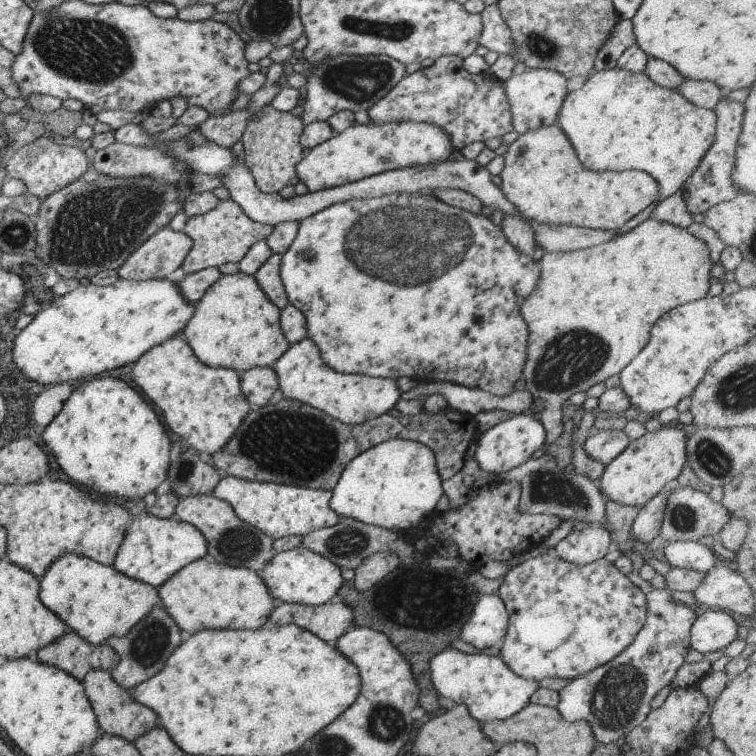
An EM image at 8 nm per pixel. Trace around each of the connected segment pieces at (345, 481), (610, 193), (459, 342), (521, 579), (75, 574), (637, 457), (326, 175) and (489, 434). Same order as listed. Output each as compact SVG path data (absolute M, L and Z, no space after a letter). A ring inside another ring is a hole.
M393 438L364 450L342 468L337 484L331 490L332 495L328 505L340 518L354 518L366 525L406 533L436 514L433 508L444 493L442 482L436 469L432 449L427 448L420 441Z
M555 124L524 132L508 146L499 177L505 198L522 214L543 224L575 224L613 230L657 198L657 181L647 172L591 172L581 168L565 133Z
M429 191L424 193L393 193L380 197L347 199L312 214L301 220L297 234L280 262L280 279L289 305L298 308L306 320L306 338L317 345L320 357L327 367L340 373L359 373L370 377L409 377L417 382L447 381L468 389L489 391L503 396L513 391L513 384L522 376L526 359L528 328L523 324L519 310L521 303L535 288L540 269L531 256L518 253L504 238L499 227L483 216L446 206L433 198ZM481 326L481 332L475 330Z
M543 552L511 566L496 595L503 601L508 614L500 655L517 676L537 682L543 678L571 680L617 656L633 642L644 624L646 596L613 562L597 559L586 565L576 565Z
M63 554L61 560L56 558L39 582L40 601L64 622L69 631L90 645L100 645L109 637L125 636L155 606L159 606L159 596L149 584L121 576L112 566L101 566L101 563L75 554Z
M662 426L659 430L646 432L639 438L629 441L628 445L612 461L609 461L598 480L598 488L605 499L611 499L620 505L642 507L652 496L661 489L674 485L676 478L681 474L686 462L686 437L681 428Z
M391 122L387 125L355 123L308 151L295 165L295 172L298 180L305 184L309 193L312 193L340 187L383 171L452 161L460 157L459 152L450 145L445 132L435 125L411 122Z
M517 413L510 418L497 421L495 425L480 433L473 456L479 469L497 475L529 460L531 454L541 448L543 440L545 430L538 415Z

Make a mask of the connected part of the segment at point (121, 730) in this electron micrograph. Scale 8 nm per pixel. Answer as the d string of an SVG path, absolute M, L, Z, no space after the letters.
M97 669L89 671L81 680L84 691L92 708L93 714L96 716L98 727L101 732L121 737L127 742L133 742L136 738L143 736L151 729L159 728L157 724L157 715L153 710L143 706L137 702L129 691L121 688L107 671Z

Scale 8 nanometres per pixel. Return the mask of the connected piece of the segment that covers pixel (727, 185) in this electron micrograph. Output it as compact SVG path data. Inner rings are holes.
M721 98L717 102L714 112L716 114L716 125L713 142L701 157L697 168L694 168L694 171L683 181L681 186L681 192L689 214L704 214L706 208L711 208L720 202L727 202L739 193L730 179L730 174L735 160L734 148L741 132L743 104Z

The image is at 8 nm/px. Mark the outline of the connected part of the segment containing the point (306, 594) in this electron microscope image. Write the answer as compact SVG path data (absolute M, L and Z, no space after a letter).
M303 546L277 553L259 576L276 602L309 606L321 606L327 601L337 600L338 591L346 583L336 564Z

